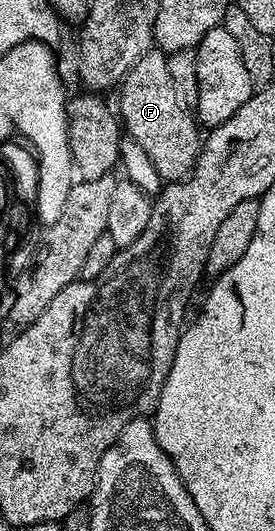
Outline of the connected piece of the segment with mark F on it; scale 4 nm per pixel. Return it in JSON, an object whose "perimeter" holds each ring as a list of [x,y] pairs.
{"perimeter":[[[159,48],[146,51],[126,72],[119,90],[118,117],[127,137],[142,147],[165,183],[187,178],[200,154],[202,130],[197,119],[180,107],[178,96],[174,96],[174,83],[170,81],[170,71],[166,68],[165,51]]]}

